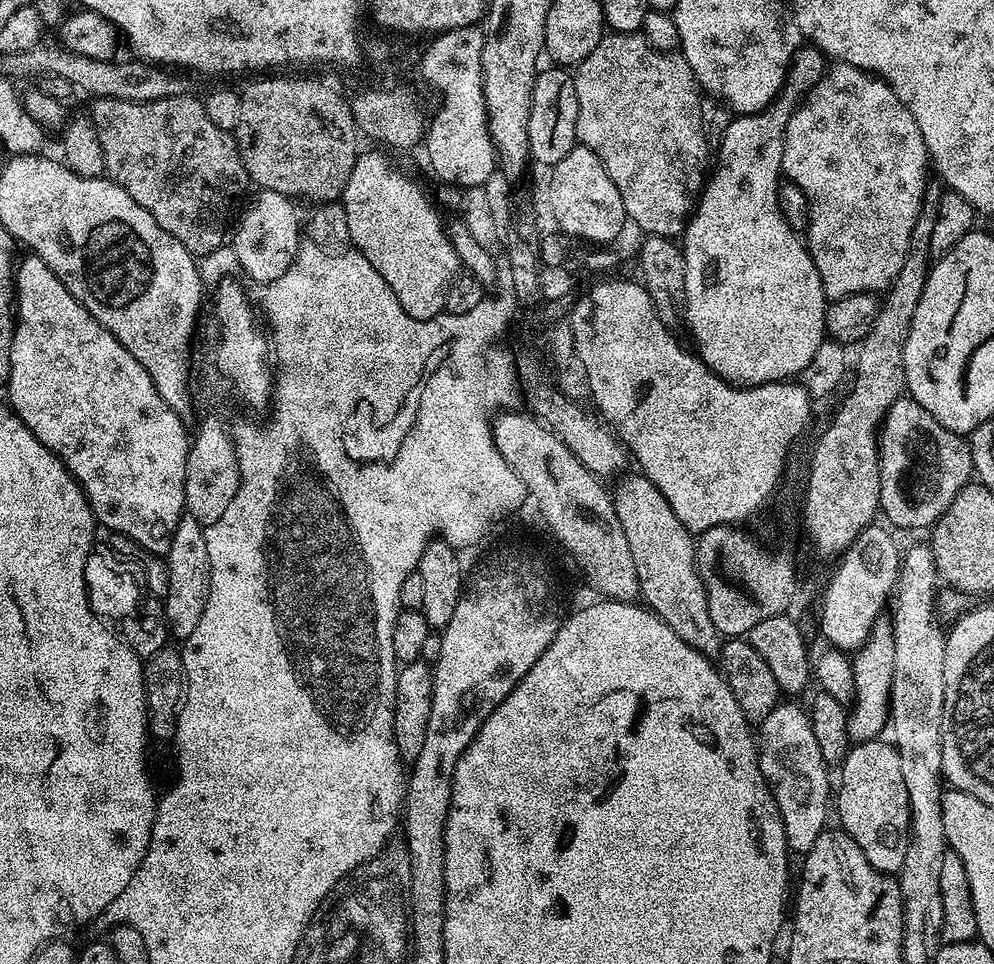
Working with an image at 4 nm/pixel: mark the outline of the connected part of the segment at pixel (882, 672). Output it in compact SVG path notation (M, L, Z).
M888 618L877 620L866 642L851 657L854 676L854 696L848 713L848 739L852 742L874 740L885 731L890 720L890 697L894 678L894 634L892 621Z

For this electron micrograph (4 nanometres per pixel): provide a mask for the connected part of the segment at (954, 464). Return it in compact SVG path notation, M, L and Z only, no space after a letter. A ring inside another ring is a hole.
M899 398L890 406L880 425L879 453L879 511L893 529L931 529L974 476L969 441L946 430L911 398Z

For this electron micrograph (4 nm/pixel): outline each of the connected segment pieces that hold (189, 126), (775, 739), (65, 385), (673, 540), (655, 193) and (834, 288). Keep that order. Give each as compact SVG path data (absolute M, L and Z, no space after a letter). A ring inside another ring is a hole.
M185 94L142 101L96 98L91 103L90 115L98 130L98 142L102 142L107 179L122 186L142 210L150 210L154 222L158 222L166 234L178 238L193 256L203 258L223 247L228 218L234 206L243 201L250 181L235 135L210 122L203 99L195 100L192 94Z
M799 703L776 704L774 710L759 721L758 763L780 811L788 847L793 853L803 854L814 846L814 842L818 842L820 835L829 827L828 812L830 816L830 797L834 788L828 785L830 768L822 758L822 750L818 750L808 713L796 704Z
M31 254L25 257L25 260L23 257L17 263L14 281L14 327L10 346L10 374L6 381L7 403L18 419L38 438L38 442L42 442L42 446L46 446L55 456L60 457L61 462L68 467L72 477L80 483L80 488L84 491L84 496L88 499L88 504L96 515L97 521L103 527L105 524L110 530L109 533L130 538L135 544L143 546L147 552L153 552L155 556L167 557L174 526L178 526L180 517L186 512L184 487L186 486L190 432L184 429L185 421L178 414L174 414L174 410L170 410L166 402L162 402L162 394L158 394L142 362L138 362L138 358L134 358L134 354L130 354L130 350L126 350L126 346L122 346L122 342L118 342L118 338L114 338L114 334L110 334L106 326L98 323L90 314L90 310L86 310L86 306L76 301L74 294L70 294L70 290L66 290L64 283L56 277L54 270L50 270L50 266L42 262L42 258Z
M643 474L628 476L616 492L611 493L612 505L622 522L622 534L630 546L634 558L634 570L638 570L640 596L651 611L682 638L694 650L709 658L719 657L722 637L710 618L710 606L706 602L706 590L696 568L696 540L693 533L678 522L678 514L670 510L670 502Z
M608 34L598 42L598 46L594 46L594 50L581 64L575 65L574 79L576 82L576 97L578 98L576 139L590 150L594 150L594 154L598 154L598 158L602 162L602 166L606 166L606 174L610 174L614 186L618 186L618 194L622 194L625 217L631 223L633 220L641 228L641 233L650 236L679 237L687 228L689 219L700 199L700 193L704 190L706 173L709 171L708 151L710 151L708 137L704 135L702 130L702 114L700 113L702 92L697 85L696 75L690 70L686 58L683 54L676 52L654 50L640 34Z
M837 63L832 67L829 67L823 78L809 90L807 96L801 100L799 108L790 118L788 130L784 133L784 167L782 169L783 175L791 183L797 184L802 194L806 194L808 199L810 227L806 232L806 243L812 254L814 266L822 278L822 290L829 301L841 300L863 292L880 294L888 288L906 260L911 231L923 204L925 185L930 176L928 175L928 172L930 173L928 147L922 138L922 130L918 130L918 122L914 122L914 114L910 114L910 110L902 106L902 102L894 94L894 90L890 90L888 83L878 76L863 72L860 68L851 68L848 64Z

